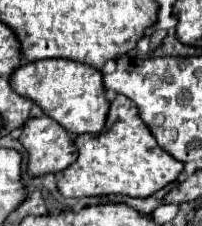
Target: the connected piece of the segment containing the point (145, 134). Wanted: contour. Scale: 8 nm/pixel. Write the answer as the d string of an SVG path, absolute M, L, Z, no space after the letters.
M116 95L110 101L110 111L106 125L100 133L86 133L76 137L76 161L58 175L58 191L64 197L90 197L90 195L130 195L148 197L168 183L176 181L182 163L170 157L156 139L150 135L148 127L140 121L136 105L124 97Z

